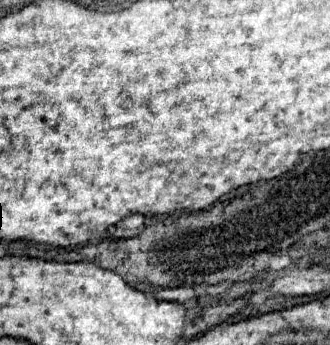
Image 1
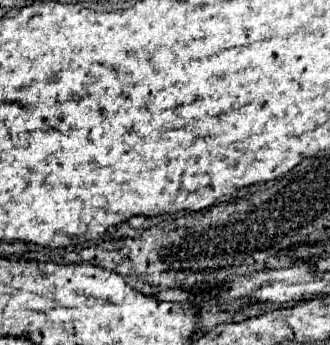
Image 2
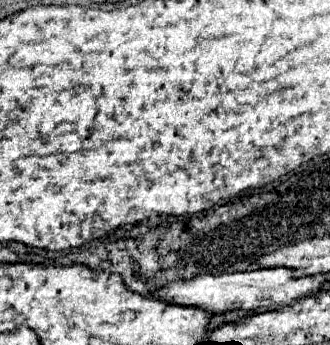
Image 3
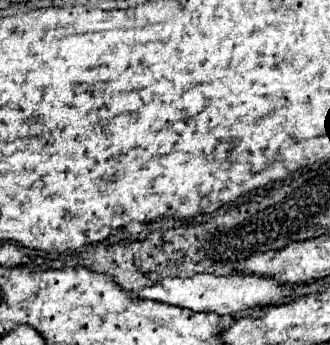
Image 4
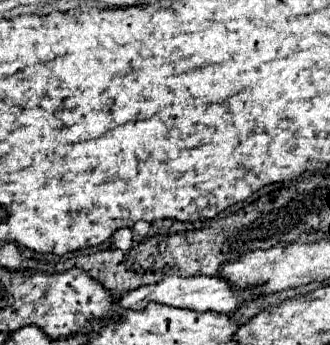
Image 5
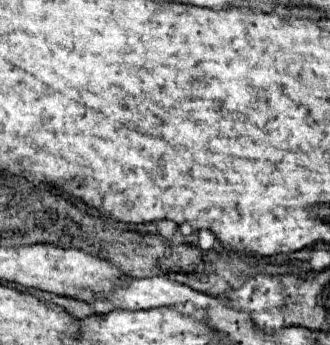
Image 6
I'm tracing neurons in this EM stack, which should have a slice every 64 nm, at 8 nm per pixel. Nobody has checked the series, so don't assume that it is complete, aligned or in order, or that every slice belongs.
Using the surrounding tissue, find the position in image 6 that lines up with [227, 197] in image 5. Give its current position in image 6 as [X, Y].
[102, 197]

